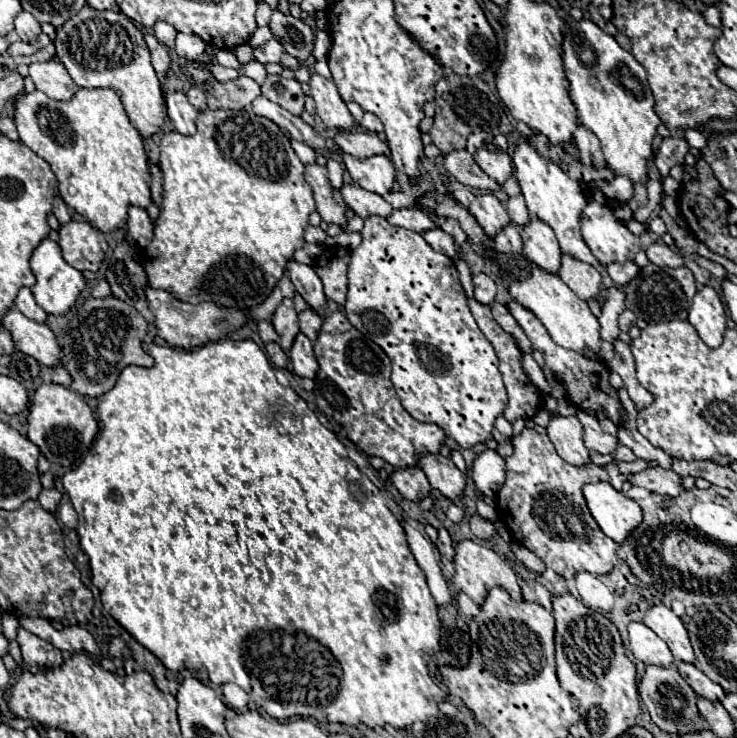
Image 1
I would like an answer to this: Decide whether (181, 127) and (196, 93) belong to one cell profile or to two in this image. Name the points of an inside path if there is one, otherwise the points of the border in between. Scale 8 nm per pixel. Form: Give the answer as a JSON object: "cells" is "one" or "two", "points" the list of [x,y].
{"cells":"two","points":[[185,91],[188,101],[190,101],[190,103],[199,112]]}

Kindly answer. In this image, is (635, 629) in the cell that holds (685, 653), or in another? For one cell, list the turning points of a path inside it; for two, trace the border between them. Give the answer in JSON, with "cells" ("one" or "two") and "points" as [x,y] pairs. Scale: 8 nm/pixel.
{"cells":"two","points":[[643,622],[660,639],[666,642],[676,663]]}

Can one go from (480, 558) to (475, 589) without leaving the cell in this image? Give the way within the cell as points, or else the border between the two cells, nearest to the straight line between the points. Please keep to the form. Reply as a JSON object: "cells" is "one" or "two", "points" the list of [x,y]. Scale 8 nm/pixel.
{"cells":"one","points":[[473,573]]}

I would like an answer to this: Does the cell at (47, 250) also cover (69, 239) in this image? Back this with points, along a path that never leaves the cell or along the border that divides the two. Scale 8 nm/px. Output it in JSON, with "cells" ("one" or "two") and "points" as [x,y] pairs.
{"cells":"two","points":[[58,242],[60,244],[60,247],[62,248],[64,259],[72,267],[75,267],[76,269],[78,269],[78,271],[83,272]]}

